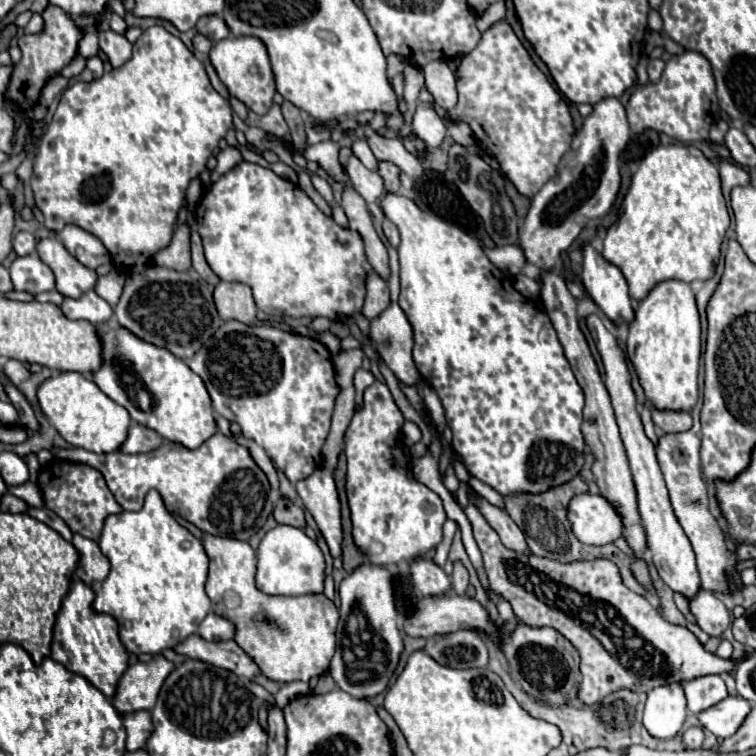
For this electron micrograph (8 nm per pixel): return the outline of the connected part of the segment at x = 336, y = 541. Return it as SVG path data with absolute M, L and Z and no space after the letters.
M316 470L308 480L296 482L296 492L314 516L326 538L332 558L342 556L342 514L332 470Z

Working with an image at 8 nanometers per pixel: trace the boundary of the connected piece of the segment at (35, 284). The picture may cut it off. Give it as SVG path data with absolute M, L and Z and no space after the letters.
M36 254L20 256L10 266L14 290L40 294L54 290L54 272Z

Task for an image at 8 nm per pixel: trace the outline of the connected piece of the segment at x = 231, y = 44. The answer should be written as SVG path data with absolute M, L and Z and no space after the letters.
M230 36L228 40L220 40L210 50L210 62L216 68L218 78L222 80L222 84L228 88L228 92L234 98L244 102L248 110L256 114L268 112L268 108L272 106L272 96L276 88L274 88L274 78L270 70L270 60L268 60L262 40L254 36L240 36L240 38Z

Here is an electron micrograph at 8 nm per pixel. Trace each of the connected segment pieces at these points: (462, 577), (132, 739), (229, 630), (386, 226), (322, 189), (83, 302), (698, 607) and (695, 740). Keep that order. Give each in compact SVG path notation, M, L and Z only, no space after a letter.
M454 564L452 586L454 586L454 592L458 596L464 596L466 594L466 588L468 588L468 572L466 572L466 568L462 564Z
M140 710L140 712L130 712L122 716L124 720L124 728L126 728L126 750L128 752L136 752L142 750L150 738L150 734L154 732L152 726L152 718L150 712Z
M210 612L198 626L198 634L204 638L204 640L230 640L234 638L234 626L222 618L222 616L216 616L214 612Z
M386 216L382 218L382 230L384 230L384 234L386 234L388 242L390 242L392 246L398 246L398 242L400 242L400 232L398 232L396 224L392 224Z
M312 176L312 184L314 184L314 188L326 198L326 202L328 204L332 204L332 188L330 188L330 184L324 180L324 178L320 178L320 176Z
M94 290L86 292L82 298L72 300L72 298L64 298L62 302L62 312L70 318L70 320L88 320L92 324L104 324L112 318L112 308L106 300L102 300Z
M700 588L688 602L690 612L696 618L696 624L711 637L719 637L730 624L726 606L712 594Z
M692 726L682 734L682 744L686 750L698 750L704 742L704 732L700 726Z

